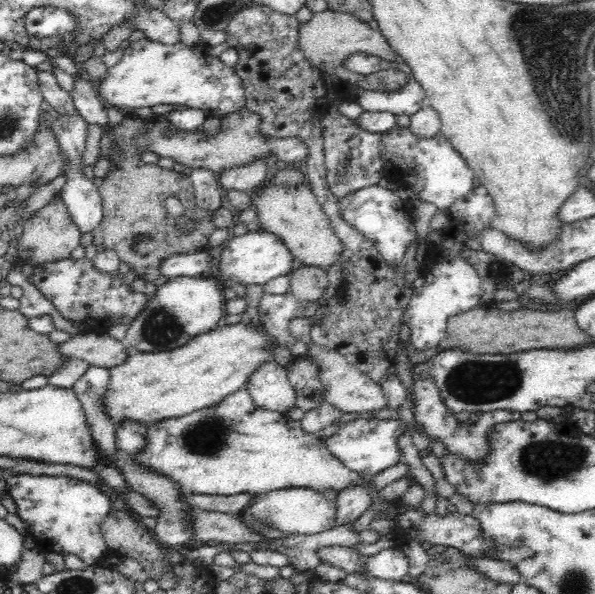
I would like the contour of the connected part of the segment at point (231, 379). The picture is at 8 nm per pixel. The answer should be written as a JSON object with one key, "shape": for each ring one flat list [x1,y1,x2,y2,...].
{"shape":[[239,323,210,331,200,334,178,349,162,353,134,354,124,363,109,368,110,380,103,404,106,404,107,414,116,426,120,426,123,421,136,421,150,427,167,419,181,418,186,414,214,406,229,394,234,394,234,391,244,389,253,370,260,367,263,362,274,361,274,356,269,351,269,339,276,345,278,342,262,325,254,328]]}

